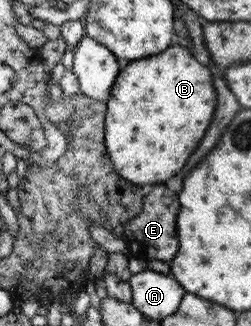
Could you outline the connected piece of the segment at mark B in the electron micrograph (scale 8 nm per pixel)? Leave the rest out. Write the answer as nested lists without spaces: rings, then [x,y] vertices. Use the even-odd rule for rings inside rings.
[[[169,46],[157,56],[129,62],[117,74],[105,103],[103,142],[108,157],[111,158],[112,169],[129,184],[152,188],[157,182],[165,182],[167,178],[175,176],[177,170],[187,162],[189,154],[195,150],[211,122],[215,110],[215,90],[209,70],[199,64],[189,54],[189,50],[183,46]]]

